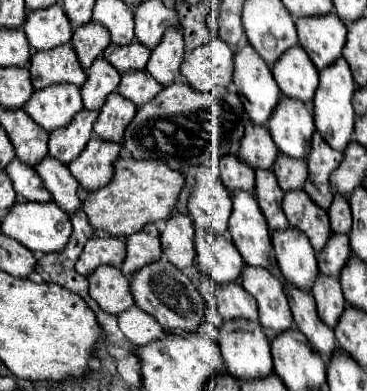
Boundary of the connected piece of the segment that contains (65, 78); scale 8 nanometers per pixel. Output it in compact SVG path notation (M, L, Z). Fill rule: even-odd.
M72 45L34 53L30 59L30 75L34 89L44 89L58 83L82 87L82 83L86 83L86 71L78 63Z

